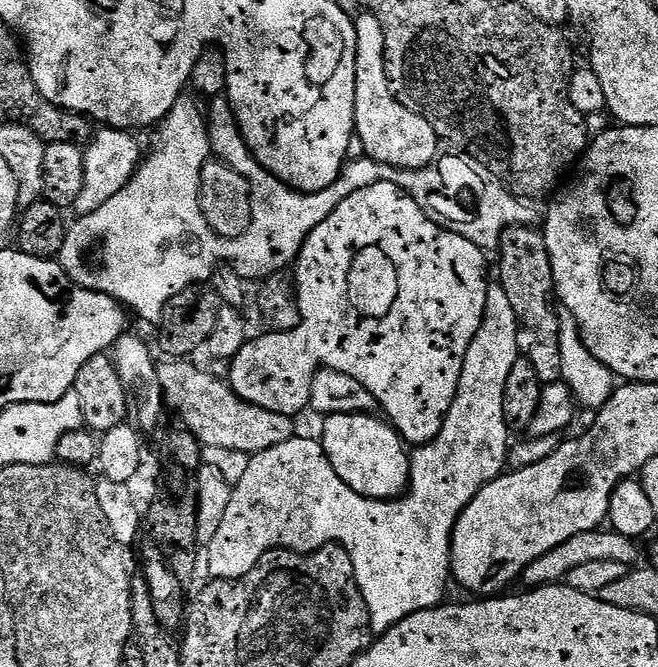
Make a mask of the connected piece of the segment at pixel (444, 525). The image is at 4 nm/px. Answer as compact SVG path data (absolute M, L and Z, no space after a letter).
M499 282L489 283L482 326L478 334L474 334L470 350L466 350L462 378L442 430L431 444L417 447L411 453L412 478L408 491L395 500L371 500L350 490L350 486L334 474L334 466L330 466L330 458L326 458L319 439L303 440L303 435L297 434L291 440L282 442L282 446L255 453L242 482L233 487L230 506L226 506L218 534L214 534L206 546L207 575L214 580L237 580L258 566L264 552L275 548L317 552L327 544L341 544L350 554L350 562L354 562L354 574L362 590L362 598L366 598L366 610L370 610L373 633L379 634L398 626L402 618L410 618L410 614L418 614L418 610L439 608L445 603L444 591L450 585L452 531L460 512L476 497L478 490L497 480L508 464L510 429L504 420L502 398L510 366L521 359L519 333L518 318L509 295Z

